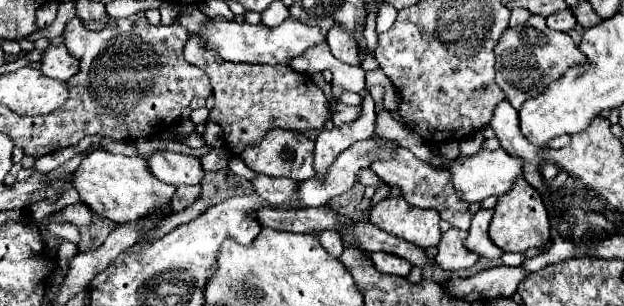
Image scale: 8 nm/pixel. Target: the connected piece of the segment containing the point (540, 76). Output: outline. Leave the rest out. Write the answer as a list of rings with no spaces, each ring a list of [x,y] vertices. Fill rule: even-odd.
[[[530,16],[526,24],[506,28],[496,44],[496,84],[504,90],[506,100],[518,110],[528,98],[534,98],[546,90],[552,82],[560,80],[568,68],[586,64],[588,58],[578,50],[566,32],[556,32],[546,26],[542,16]]]

